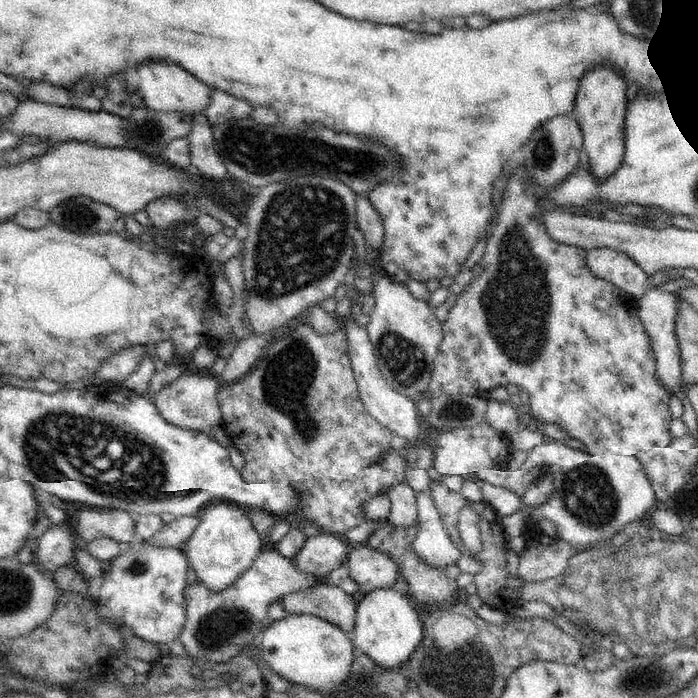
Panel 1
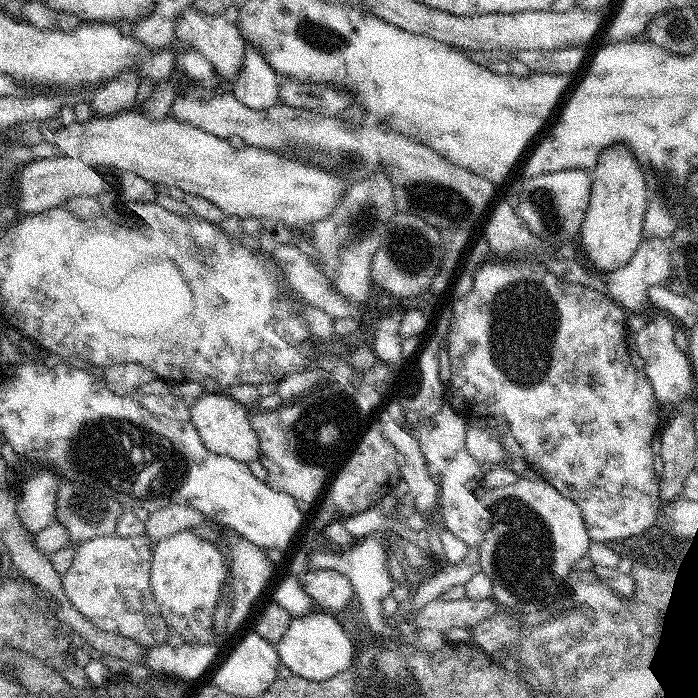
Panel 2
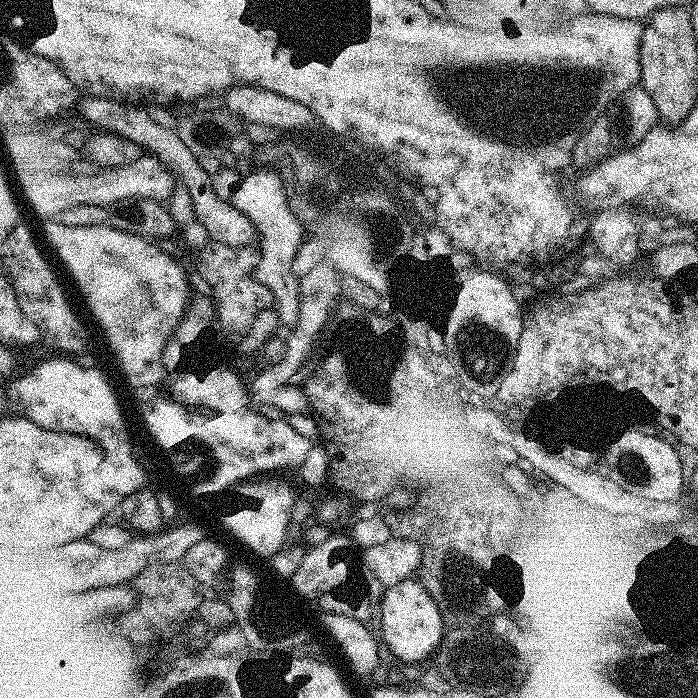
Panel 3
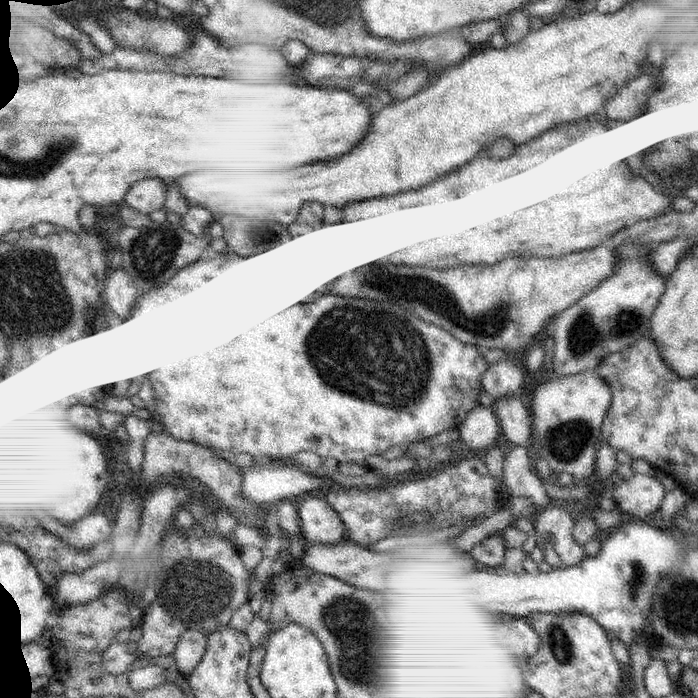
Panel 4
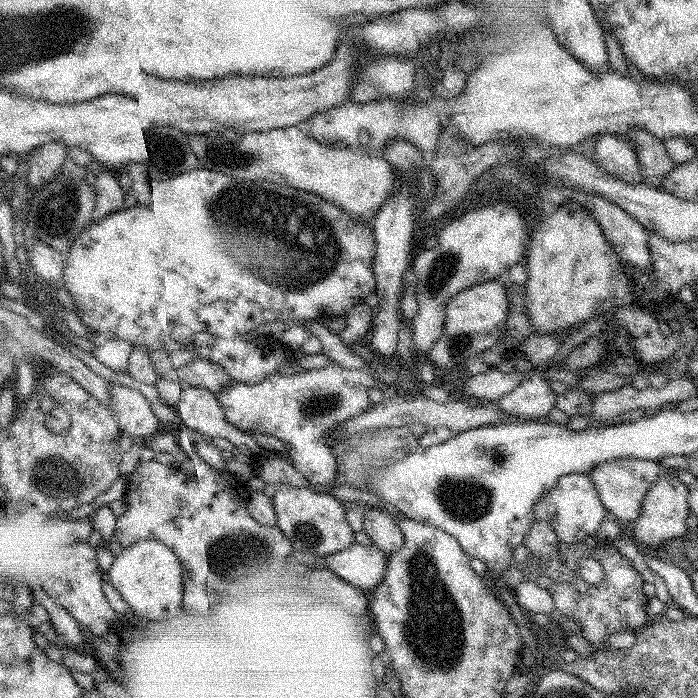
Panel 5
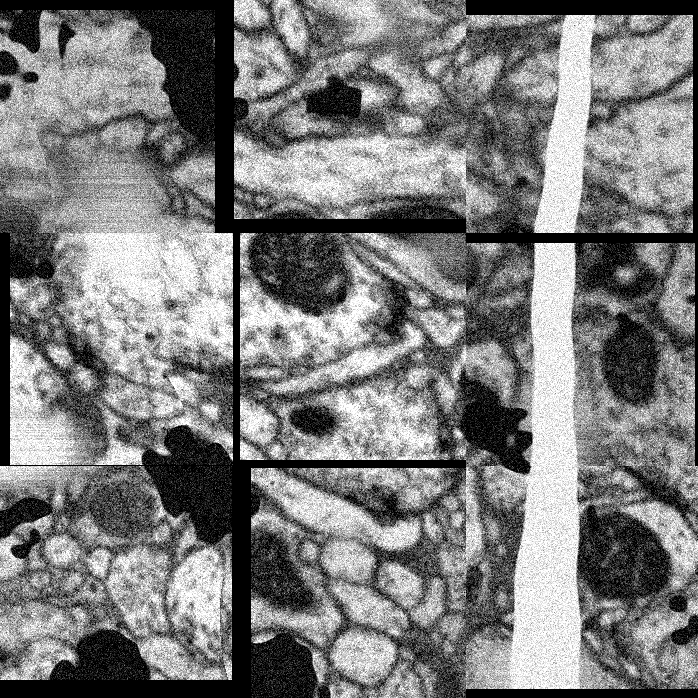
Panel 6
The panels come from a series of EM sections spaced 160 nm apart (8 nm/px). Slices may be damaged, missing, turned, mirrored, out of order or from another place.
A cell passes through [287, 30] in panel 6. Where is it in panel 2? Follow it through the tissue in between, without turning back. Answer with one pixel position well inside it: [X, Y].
[257, 89]

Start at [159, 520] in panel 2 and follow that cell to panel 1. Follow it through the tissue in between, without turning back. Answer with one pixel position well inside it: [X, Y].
[175, 535]

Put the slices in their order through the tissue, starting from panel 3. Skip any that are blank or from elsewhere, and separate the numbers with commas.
3, 1, 2, 6, 4, 5

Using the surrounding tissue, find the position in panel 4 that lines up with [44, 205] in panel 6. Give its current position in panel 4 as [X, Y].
[75, 229]

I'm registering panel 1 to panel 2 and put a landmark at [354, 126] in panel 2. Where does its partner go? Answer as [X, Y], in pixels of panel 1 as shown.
[297, 111]

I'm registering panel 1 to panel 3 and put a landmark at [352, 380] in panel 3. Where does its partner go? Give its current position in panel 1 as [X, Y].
[269, 395]

